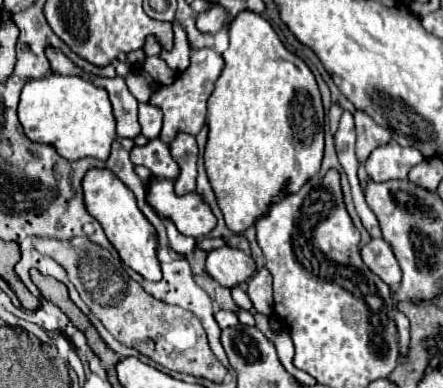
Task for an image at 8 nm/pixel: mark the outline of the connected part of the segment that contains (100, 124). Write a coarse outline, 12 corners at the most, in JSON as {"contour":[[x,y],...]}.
{"contour":[[80,76],[28,80],[18,118],[66,160],[106,160],[116,120]]}

